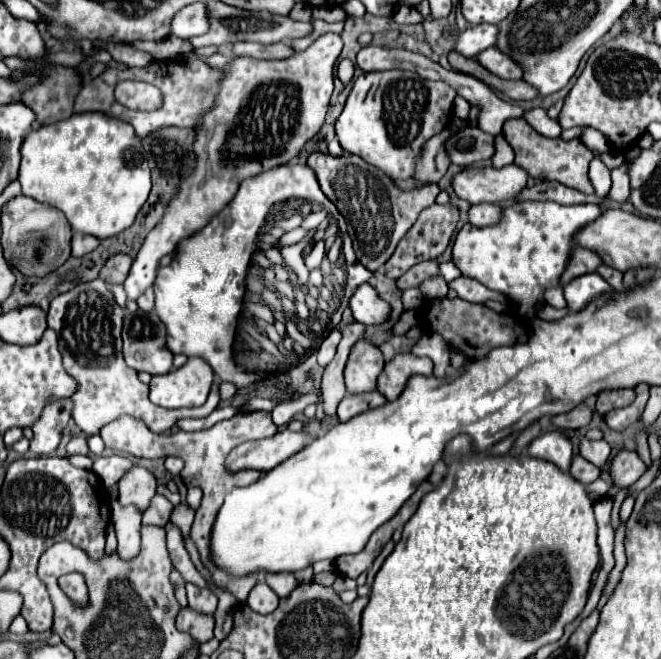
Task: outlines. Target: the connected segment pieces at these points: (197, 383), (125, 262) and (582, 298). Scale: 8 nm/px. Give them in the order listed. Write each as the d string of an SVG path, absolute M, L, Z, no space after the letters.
M198 357L172 373L152 377L150 401L166 407L198 407L206 402L214 379L210 365Z
M118 253L118 255L114 255L114 257L110 257L106 261L106 265L100 271L100 277L108 285L120 285L128 277L130 265L132 265L132 257L130 255L124 255L124 253Z
M586 273L586 275L570 281L564 287L564 297L566 297L572 313L582 311L596 297L610 295L610 293L614 293L614 289L598 273Z

